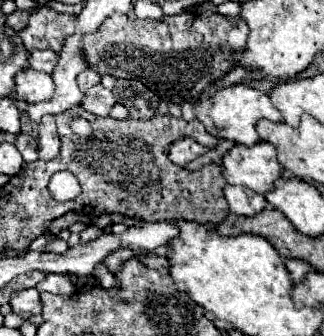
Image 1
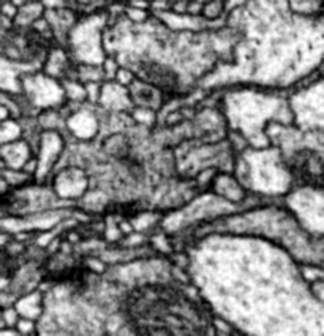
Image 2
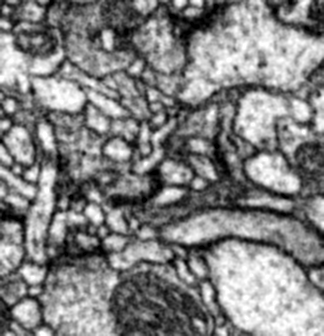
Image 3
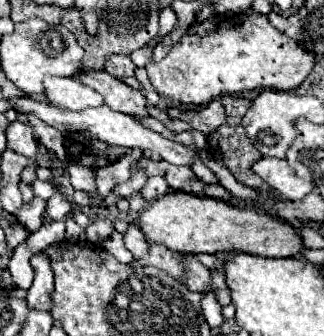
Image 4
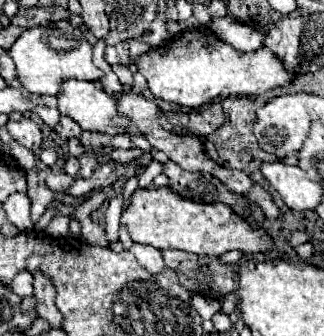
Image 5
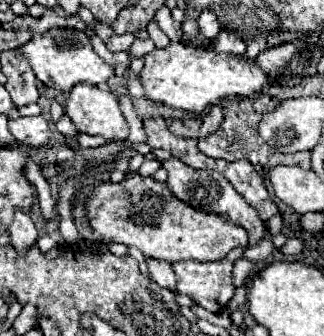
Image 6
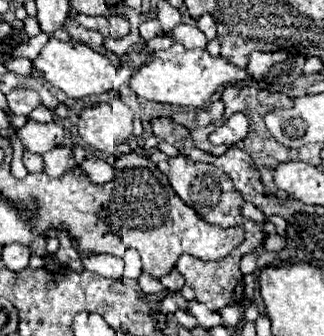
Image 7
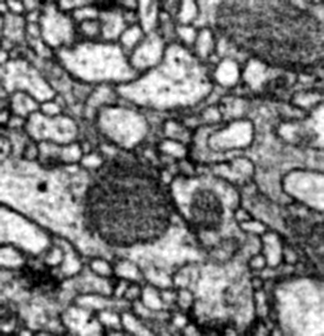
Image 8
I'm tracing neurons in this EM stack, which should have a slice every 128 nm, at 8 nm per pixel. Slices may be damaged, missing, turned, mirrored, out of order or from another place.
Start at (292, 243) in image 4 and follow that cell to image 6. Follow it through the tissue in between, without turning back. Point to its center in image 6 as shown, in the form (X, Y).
(140, 213)

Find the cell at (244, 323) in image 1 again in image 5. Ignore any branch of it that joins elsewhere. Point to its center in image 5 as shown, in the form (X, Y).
(300, 310)

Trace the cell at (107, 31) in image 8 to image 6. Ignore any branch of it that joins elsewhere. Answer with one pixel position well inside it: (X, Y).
(117, 43)

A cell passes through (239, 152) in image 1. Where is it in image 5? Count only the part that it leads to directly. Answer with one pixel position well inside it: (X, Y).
(301, 194)

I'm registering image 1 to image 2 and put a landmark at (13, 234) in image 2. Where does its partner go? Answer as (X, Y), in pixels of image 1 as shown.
(13, 234)

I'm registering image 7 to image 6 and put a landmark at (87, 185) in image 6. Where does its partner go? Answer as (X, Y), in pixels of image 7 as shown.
(88, 191)

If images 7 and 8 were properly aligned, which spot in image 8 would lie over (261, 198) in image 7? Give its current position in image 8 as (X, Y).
(262, 204)

